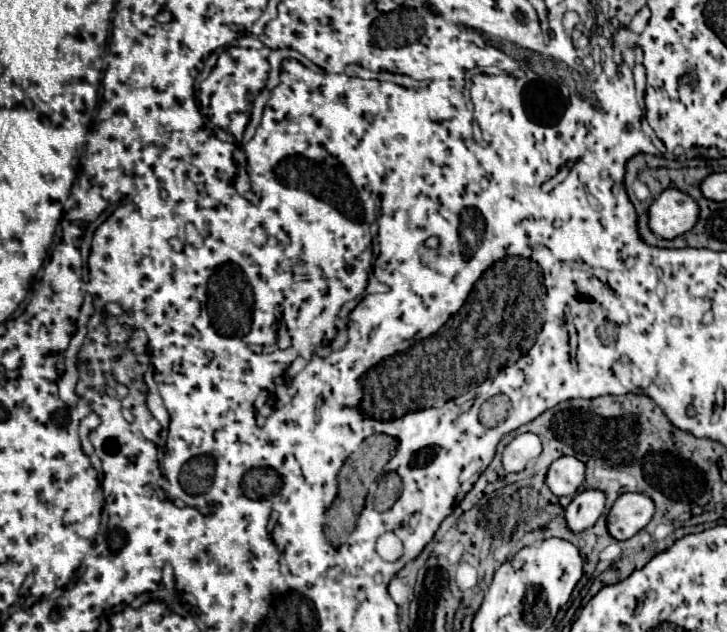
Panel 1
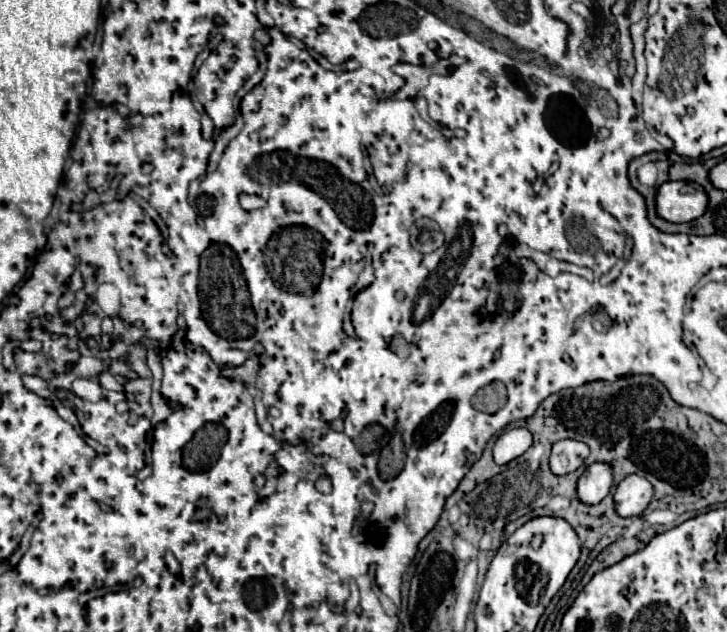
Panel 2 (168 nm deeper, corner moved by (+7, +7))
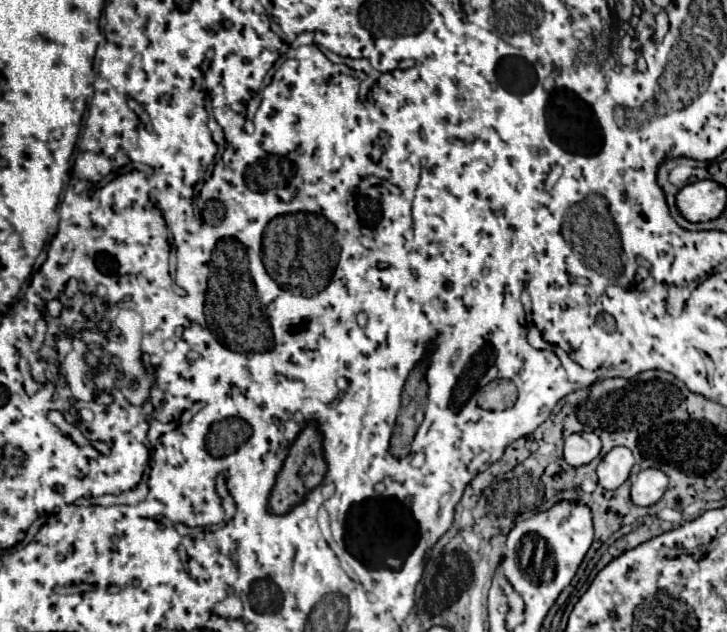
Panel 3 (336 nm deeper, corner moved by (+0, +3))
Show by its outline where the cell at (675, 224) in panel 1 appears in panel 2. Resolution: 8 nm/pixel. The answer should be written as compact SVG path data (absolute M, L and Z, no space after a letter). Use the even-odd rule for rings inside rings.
M667 181L659 185L657 215L671 223L687 223L701 217L707 209L707 195L701 185L691 181Z

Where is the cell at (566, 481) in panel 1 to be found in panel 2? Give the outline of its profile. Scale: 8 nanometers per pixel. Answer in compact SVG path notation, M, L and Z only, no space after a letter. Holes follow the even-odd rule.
M557 441L551 449L551 457L549 457L549 467L553 475L567 475L573 473L575 469L579 469L583 465L583 461L587 459L589 449L585 443L581 441Z

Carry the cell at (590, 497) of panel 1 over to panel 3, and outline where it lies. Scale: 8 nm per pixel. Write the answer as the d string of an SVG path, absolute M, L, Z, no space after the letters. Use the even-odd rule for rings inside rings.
M614 447L598 465L596 473L598 473L598 481L604 489L616 489L620 487L628 475L630 469L634 465L634 455L628 447Z

